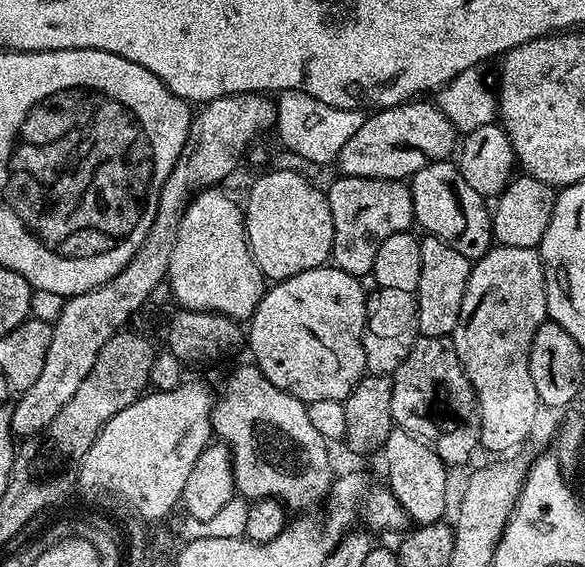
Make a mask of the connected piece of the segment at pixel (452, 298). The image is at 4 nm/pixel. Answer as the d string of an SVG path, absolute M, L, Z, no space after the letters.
M429 236L421 239L420 284L416 291L418 334L421 337L450 338L453 335L471 265L471 259L460 256L452 244L444 244L444 240Z

